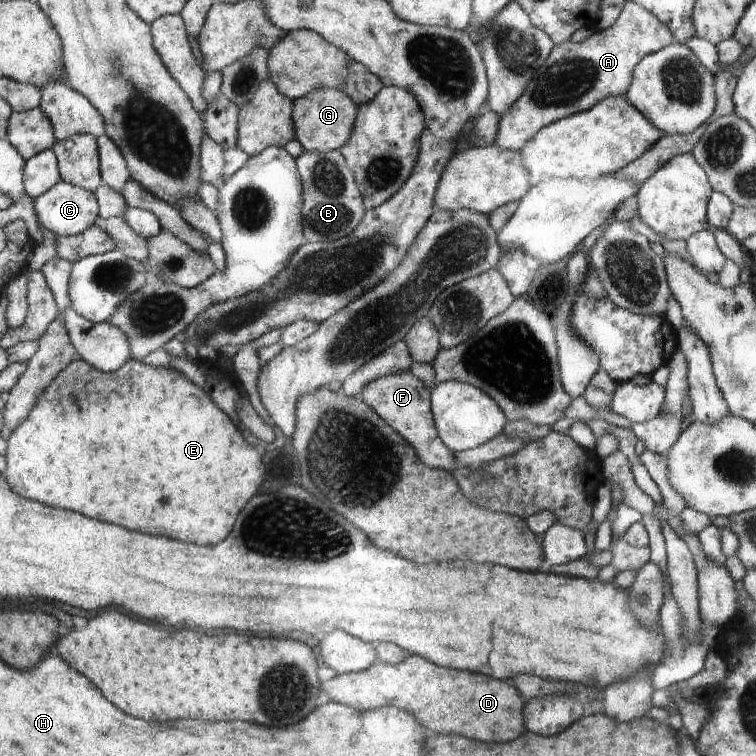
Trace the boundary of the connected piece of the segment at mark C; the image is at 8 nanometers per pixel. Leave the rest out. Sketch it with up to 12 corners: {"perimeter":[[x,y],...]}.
{"perimeter":[[64,180],[34,202],[58,237],[96,224],[93,191]]}

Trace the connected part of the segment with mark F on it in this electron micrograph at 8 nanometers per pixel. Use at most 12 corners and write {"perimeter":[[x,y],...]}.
{"perimeter":[[411,370],[369,382],[360,398],[413,445],[425,466],[452,472]]}

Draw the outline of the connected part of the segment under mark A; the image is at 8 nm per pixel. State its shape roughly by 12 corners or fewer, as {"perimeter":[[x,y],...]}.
{"perimeter":[[646,7],[557,44],[494,144],[625,96],[637,65],[676,42]]}

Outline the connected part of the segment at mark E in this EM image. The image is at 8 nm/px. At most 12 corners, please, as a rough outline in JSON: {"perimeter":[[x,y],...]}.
{"perimeter":[[80,358],[8,441],[18,494],[198,546],[264,464],[209,392]]}

